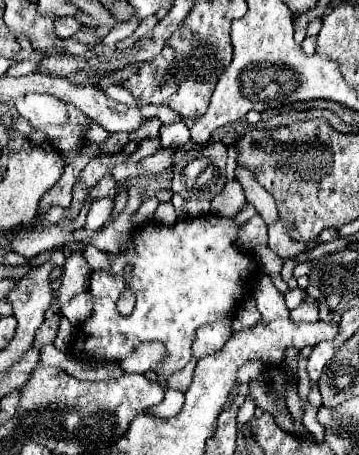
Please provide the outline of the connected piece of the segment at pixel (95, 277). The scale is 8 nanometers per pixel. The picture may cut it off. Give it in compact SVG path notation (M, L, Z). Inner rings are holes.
M205 215L197 219L183 219L177 221L173 227L149 223L133 235L133 247L125 255L109 255L111 259L111 271L93 271L89 293L93 295L93 315L85 321L85 325L79 329L79 337L75 343L75 351L83 361L119 361L127 357L139 343L145 341L161 341L167 347L167 359L157 369L159 375L167 377L173 371L179 371L185 367L185 363L193 357L191 345L193 335L199 327L213 323L221 317L231 315L249 293L253 293L255 279L257 279L257 261L251 255L237 251L237 235L239 227L233 223L233 219L227 217L215 217ZM127 261L133 261L133 273L129 279L123 277L123 271L117 271L117 267L125 267ZM119 283L123 289L133 289L137 295L135 311L129 317L121 317L115 309L117 297L121 295Z

